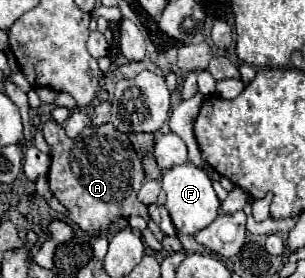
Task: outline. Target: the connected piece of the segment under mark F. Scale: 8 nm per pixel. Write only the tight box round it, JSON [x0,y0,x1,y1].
[163,162,219,236]

